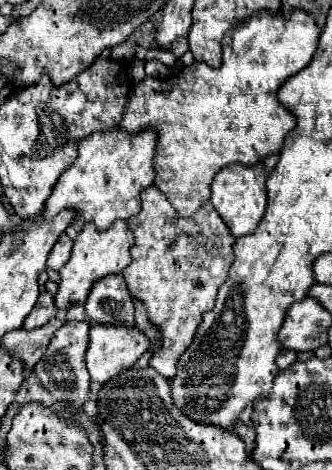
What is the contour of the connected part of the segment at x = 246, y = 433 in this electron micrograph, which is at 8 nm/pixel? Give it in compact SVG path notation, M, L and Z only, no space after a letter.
M240 424L240 428L236 428L236 434L244 440L244 444L246 444L246 452L250 454L252 448L254 448L254 436L256 436L254 428L244 428L244 424Z

